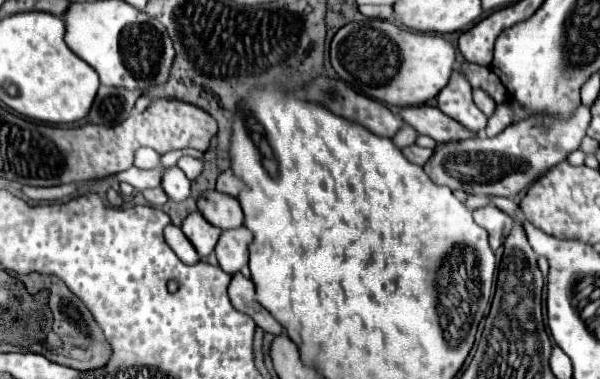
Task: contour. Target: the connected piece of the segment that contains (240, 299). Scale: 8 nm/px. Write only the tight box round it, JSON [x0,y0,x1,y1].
[229,273,283,335]

